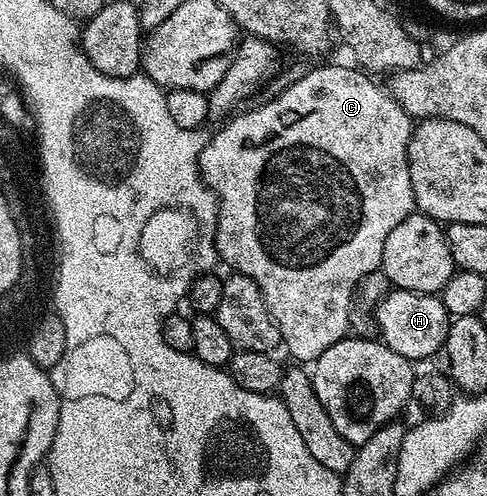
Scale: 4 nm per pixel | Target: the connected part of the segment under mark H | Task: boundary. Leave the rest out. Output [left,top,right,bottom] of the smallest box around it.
[372,290,451,362]

